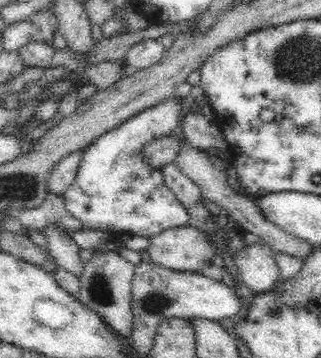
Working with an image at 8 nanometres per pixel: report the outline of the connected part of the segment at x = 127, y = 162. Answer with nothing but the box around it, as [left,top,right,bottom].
[63,95,197,241]

